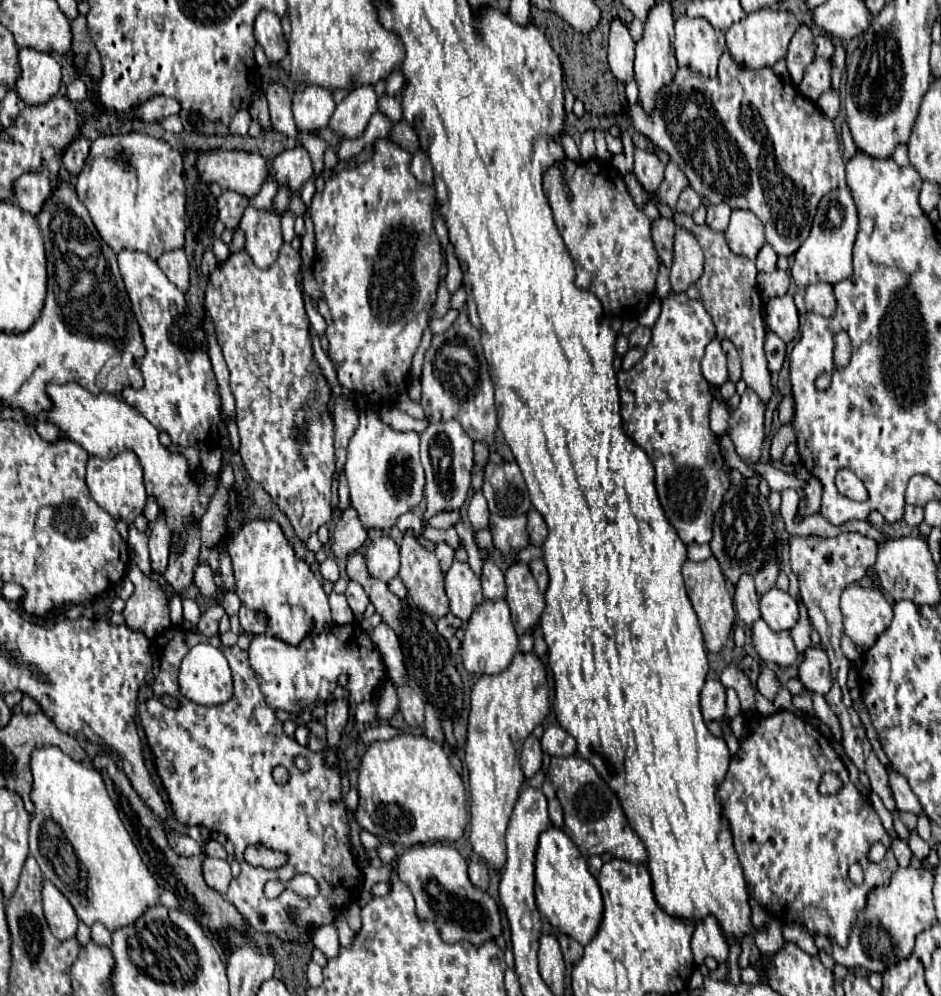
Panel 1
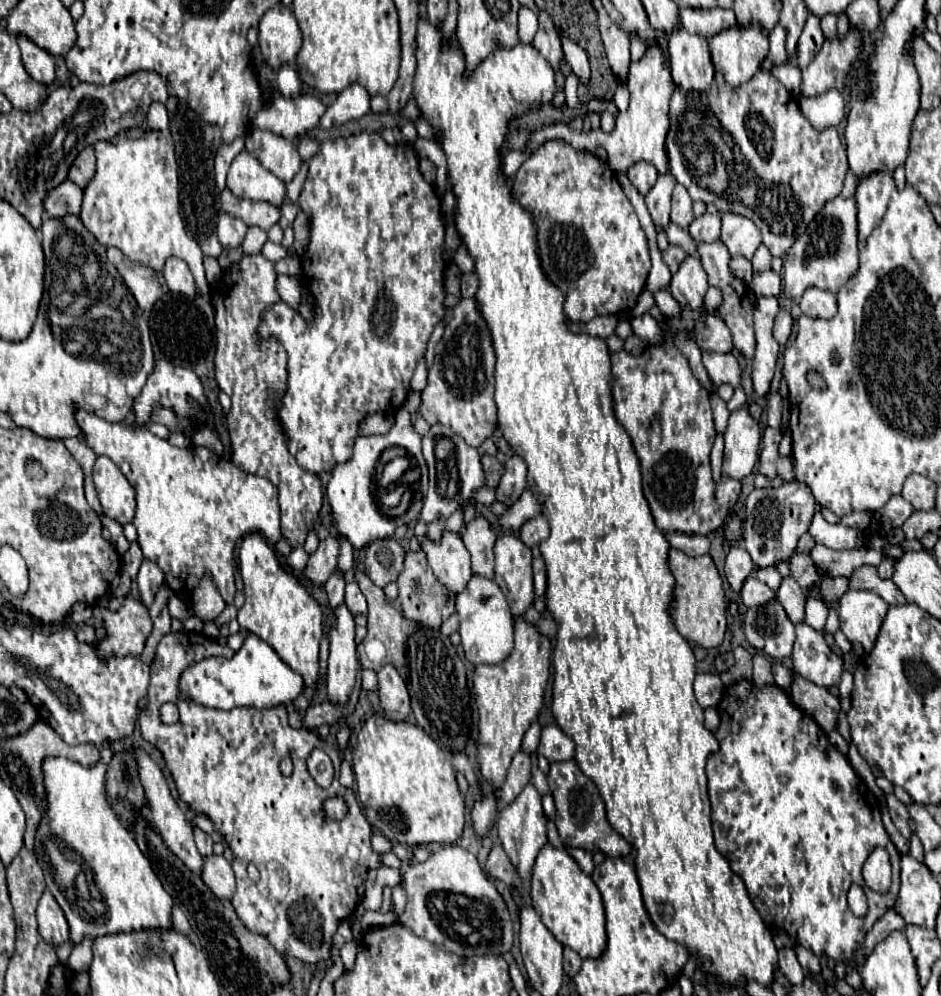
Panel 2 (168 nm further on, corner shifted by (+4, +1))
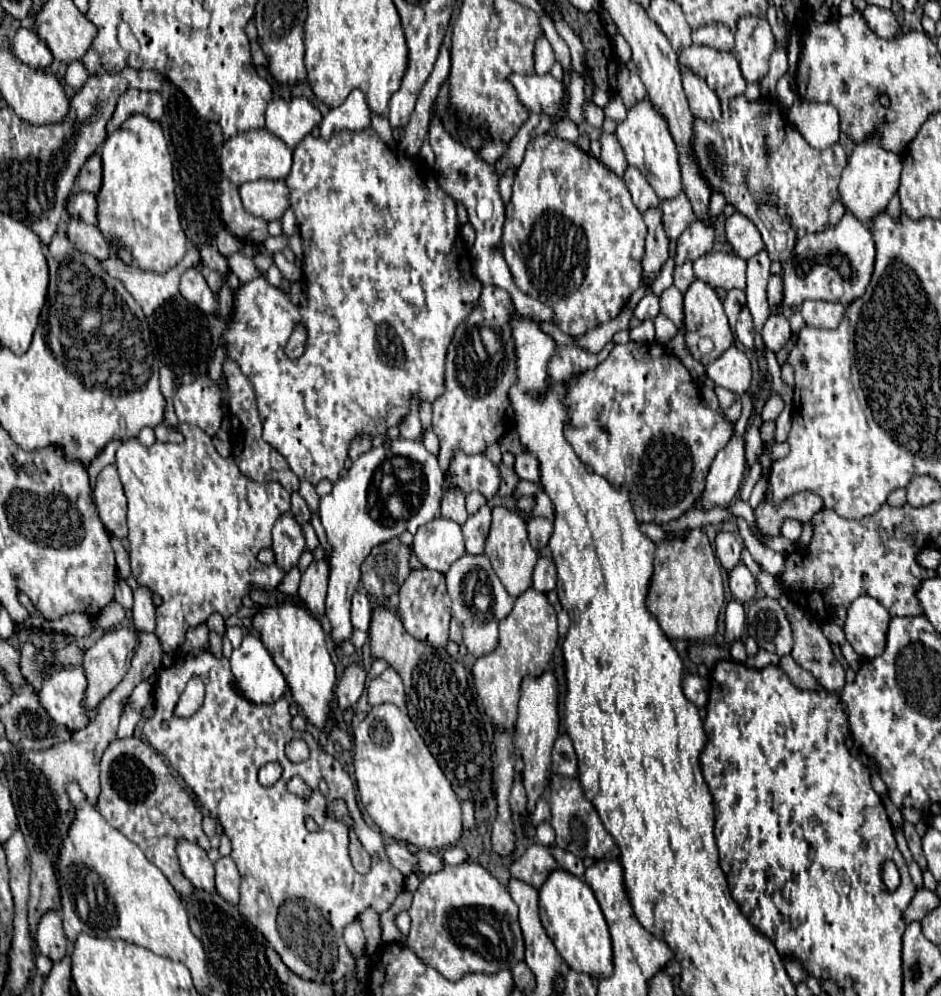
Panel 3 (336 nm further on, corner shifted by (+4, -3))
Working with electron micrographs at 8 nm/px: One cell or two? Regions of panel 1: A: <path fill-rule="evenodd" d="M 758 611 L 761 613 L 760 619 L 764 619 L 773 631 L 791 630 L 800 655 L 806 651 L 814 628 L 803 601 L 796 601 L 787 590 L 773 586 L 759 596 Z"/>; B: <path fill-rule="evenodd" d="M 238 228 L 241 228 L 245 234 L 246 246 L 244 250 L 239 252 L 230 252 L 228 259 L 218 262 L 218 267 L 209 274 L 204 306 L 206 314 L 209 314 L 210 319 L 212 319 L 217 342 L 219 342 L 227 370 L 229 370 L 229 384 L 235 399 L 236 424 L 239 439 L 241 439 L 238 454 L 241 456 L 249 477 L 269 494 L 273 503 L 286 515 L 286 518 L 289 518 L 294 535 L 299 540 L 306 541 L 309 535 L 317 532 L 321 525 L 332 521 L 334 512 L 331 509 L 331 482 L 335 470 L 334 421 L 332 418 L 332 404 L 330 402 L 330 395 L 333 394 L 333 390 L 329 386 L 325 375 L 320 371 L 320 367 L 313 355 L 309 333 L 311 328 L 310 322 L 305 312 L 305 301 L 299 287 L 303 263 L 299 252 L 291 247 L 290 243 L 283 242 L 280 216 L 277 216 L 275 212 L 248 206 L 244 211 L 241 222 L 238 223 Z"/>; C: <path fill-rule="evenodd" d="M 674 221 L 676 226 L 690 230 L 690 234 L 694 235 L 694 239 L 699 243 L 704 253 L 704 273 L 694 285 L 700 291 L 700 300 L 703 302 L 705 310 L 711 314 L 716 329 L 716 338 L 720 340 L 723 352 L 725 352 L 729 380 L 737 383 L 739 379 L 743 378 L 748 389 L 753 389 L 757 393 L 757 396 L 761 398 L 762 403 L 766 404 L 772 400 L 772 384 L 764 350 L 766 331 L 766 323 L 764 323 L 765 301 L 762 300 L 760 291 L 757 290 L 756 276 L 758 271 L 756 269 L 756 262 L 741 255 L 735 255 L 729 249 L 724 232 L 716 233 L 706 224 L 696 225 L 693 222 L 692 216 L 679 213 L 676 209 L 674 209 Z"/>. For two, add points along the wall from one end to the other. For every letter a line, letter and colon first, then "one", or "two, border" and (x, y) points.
A: two, border (797, 601), (797, 617), (791, 629)
B: two, border (283, 242), (277, 256), (269, 266), (264, 268), (257, 266), (244, 249)
C: two, border (719, 339), (728, 338), (733, 343), (741, 363), (742, 377)

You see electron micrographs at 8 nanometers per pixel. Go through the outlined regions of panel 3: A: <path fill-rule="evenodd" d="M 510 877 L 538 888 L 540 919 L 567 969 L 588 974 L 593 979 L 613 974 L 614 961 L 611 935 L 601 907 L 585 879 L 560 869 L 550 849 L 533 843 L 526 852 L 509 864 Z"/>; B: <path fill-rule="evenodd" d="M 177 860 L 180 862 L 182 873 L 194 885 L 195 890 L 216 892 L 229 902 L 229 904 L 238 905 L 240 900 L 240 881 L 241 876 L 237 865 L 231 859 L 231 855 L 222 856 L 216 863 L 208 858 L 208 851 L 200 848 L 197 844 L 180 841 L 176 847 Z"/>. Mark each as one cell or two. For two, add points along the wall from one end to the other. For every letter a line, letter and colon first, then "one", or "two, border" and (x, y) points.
A: two, border (559, 869), (555, 869), (544, 880), (540, 889)
B: two, border (214, 863), (214, 877), (215, 891)

